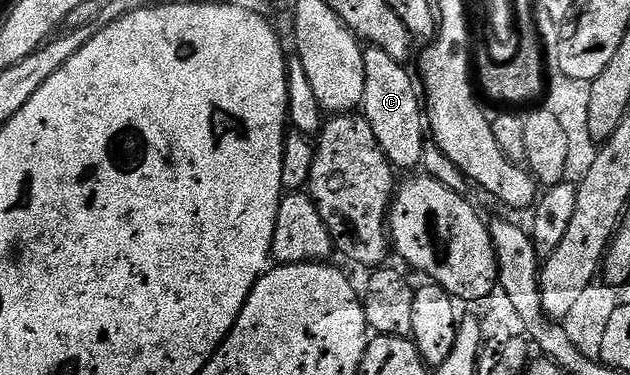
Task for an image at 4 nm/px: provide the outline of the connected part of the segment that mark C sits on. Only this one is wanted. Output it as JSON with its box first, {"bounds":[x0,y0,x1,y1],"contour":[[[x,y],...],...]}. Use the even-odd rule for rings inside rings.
{"bounds":[361,46,429,170],"contour":[[[374,46],[363,49],[365,58],[365,94],[361,114],[373,126],[381,150],[385,150],[387,161],[396,170],[418,169],[423,163],[423,151],[429,139],[429,128],[425,123],[425,104],[421,99],[417,80],[407,73],[407,64],[389,58],[385,50]]]}

